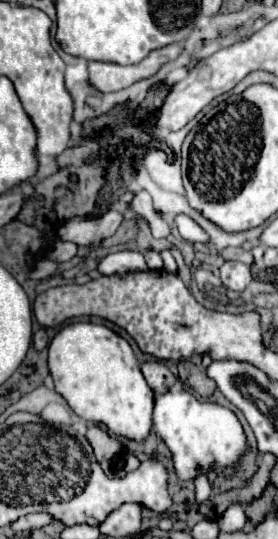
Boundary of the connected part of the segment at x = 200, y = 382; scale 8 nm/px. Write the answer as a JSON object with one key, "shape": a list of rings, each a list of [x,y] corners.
{"shape":[[[182,360],[178,364],[178,378],[184,386],[192,388],[194,392],[198,392],[202,398],[208,398],[214,390],[216,390],[216,382],[210,380],[206,376],[206,372],[202,372],[198,366],[194,366],[188,360]]]}

